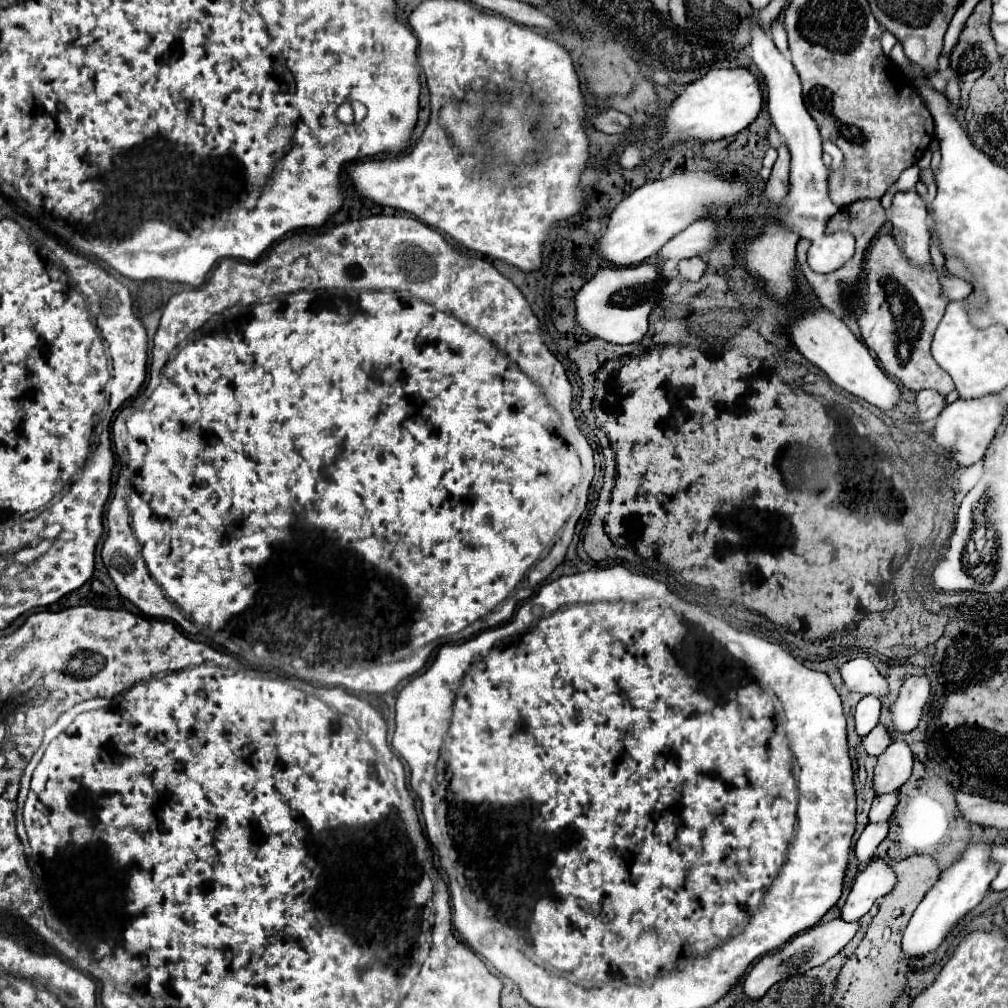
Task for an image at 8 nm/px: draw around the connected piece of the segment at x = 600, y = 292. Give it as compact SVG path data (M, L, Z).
M640 263L636 267L600 269L574 297L576 325L592 339L604 339L616 345L638 343L648 331L648 315L662 299L678 291L678 279L662 279L656 265Z

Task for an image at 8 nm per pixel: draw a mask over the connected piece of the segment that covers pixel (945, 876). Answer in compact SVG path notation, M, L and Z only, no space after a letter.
M970 845L960 861L956 861L946 871L942 871L936 885L928 891L928 895L916 907L908 927L904 929L902 957L906 961L934 953L944 943L952 927L982 901L984 893L988 891L990 881L998 873L998 867L990 861L990 849L992 849L990 845Z

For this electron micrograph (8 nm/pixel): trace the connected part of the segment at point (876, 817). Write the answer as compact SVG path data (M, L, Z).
M898 791L890 793L890 795L880 795L880 797L874 799L870 815L868 815L870 823L882 823L882 819L890 819L890 815L894 811L894 805L898 803L896 795L898 795Z

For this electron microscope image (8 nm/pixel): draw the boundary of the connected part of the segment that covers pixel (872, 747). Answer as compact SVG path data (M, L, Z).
M878 725L878 727L874 727L874 731L870 731L868 735L862 737L862 751L864 751L866 755L878 757L890 743L892 743L892 741L890 741L888 729L886 729L884 725Z

